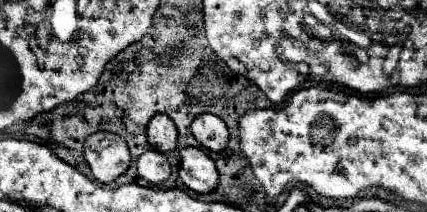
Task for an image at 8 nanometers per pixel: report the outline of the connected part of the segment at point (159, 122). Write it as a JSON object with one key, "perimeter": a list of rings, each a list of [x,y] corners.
{"perimeter":[[[155,115],[147,125],[147,139],[151,149],[159,153],[169,153],[177,147],[177,129],[167,115]]]}

